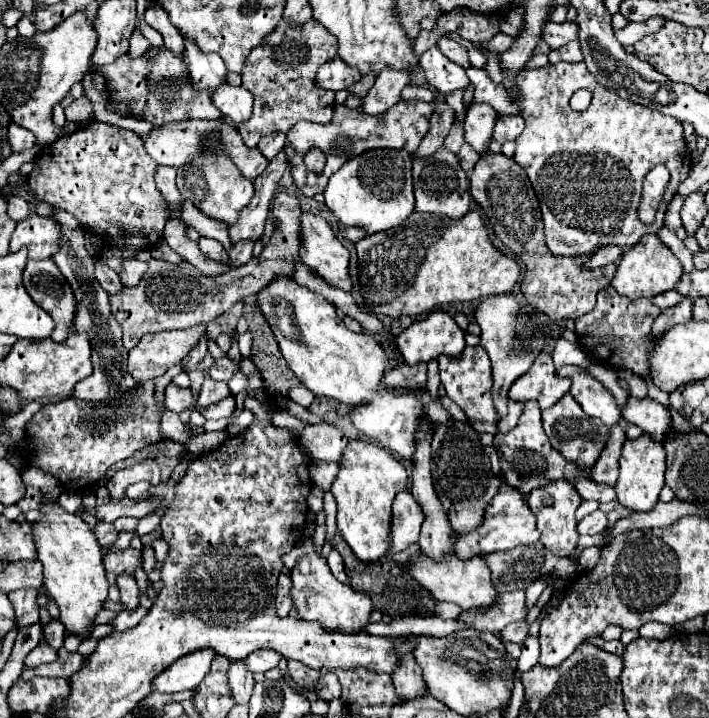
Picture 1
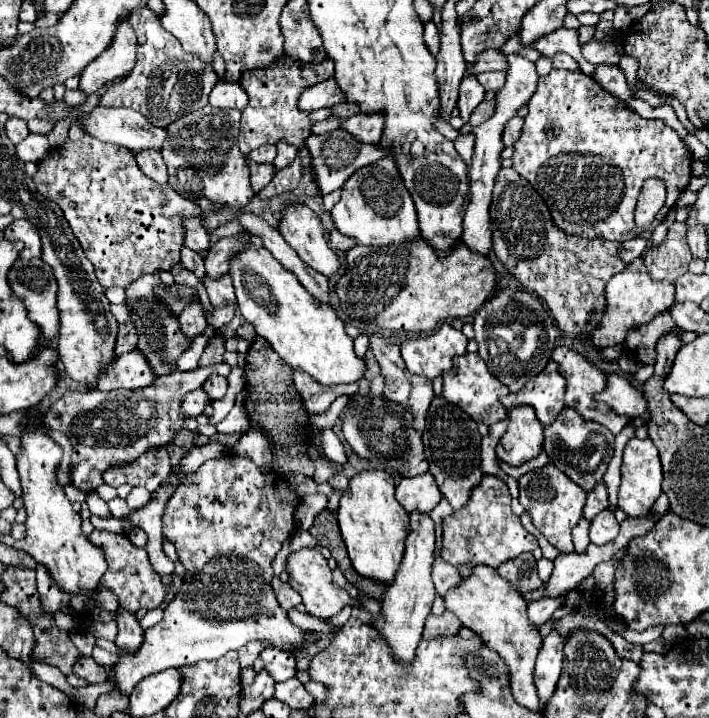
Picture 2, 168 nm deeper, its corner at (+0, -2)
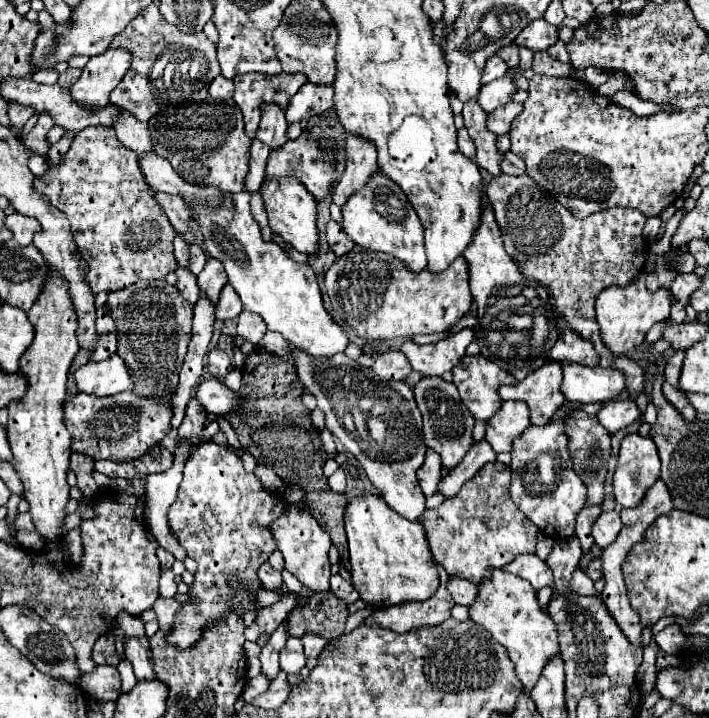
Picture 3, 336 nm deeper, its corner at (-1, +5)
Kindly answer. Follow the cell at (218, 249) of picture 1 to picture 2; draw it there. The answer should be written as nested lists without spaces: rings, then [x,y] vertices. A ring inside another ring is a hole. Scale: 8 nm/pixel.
[[[186,217],[184,221],[184,245],[192,251],[204,251],[210,245],[210,237],[206,233],[206,229],[202,227],[202,221],[198,217]]]

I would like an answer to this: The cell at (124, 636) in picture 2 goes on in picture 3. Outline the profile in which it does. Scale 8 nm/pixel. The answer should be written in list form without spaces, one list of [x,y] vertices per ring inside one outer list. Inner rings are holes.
[[[127,636],[125,638],[125,658],[133,664],[137,680],[153,678],[153,666],[151,666],[151,646],[147,636]]]

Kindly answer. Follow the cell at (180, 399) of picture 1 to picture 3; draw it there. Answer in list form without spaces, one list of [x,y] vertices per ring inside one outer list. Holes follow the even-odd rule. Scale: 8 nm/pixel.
[[[215,378],[199,382],[195,398],[203,404],[207,412],[219,414],[219,416],[225,416],[227,412],[233,412],[233,410],[237,412],[243,406],[243,402],[239,400],[239,394],[231,392],[221,380],[215,380]]]

